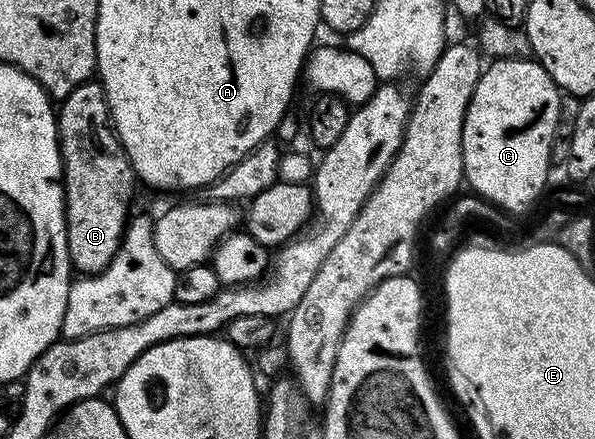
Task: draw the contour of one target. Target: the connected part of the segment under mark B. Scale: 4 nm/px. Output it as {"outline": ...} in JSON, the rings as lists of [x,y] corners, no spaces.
{"outline":[[[99,81],[84,82],[70,96],[59,103],[56,128],[60,136],[60,161],[64,167],[64,219],[66,220],[66,240],[68,255],[73,267],[81,275],[94,275],[104,271],[120,248],[125,226],[130,219],[128,205],[132,202],[132,182],[134,175],[124,147],[114,133],[112,113],[104,98],[104,88]]]}

